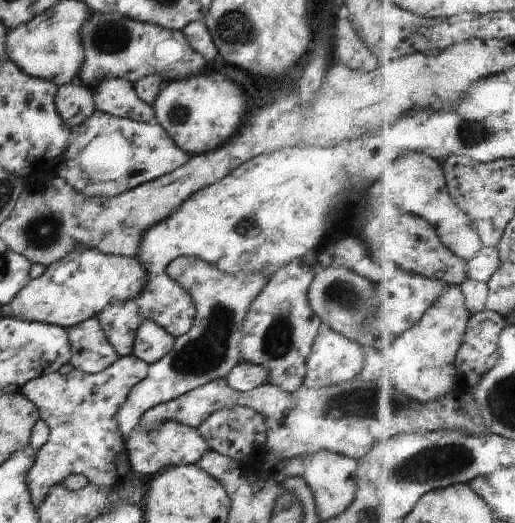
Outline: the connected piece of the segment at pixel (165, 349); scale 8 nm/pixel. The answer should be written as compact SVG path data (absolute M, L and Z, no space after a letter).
M142 320L135 332L131 354L151 365L174 348L175 337L152 320Z

